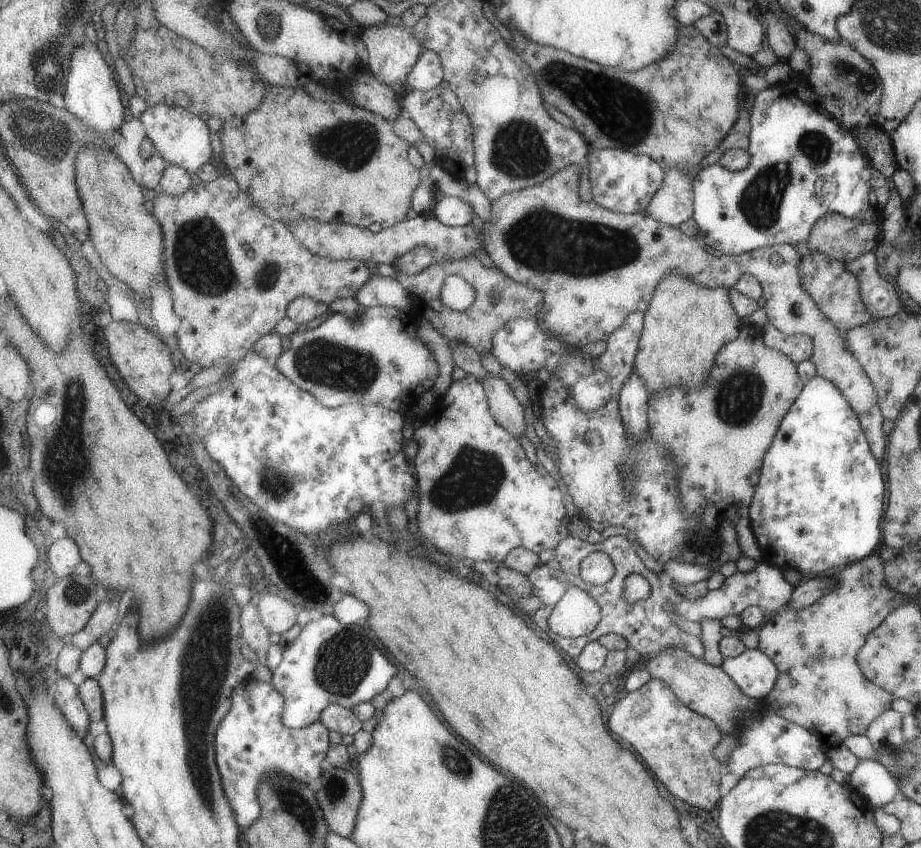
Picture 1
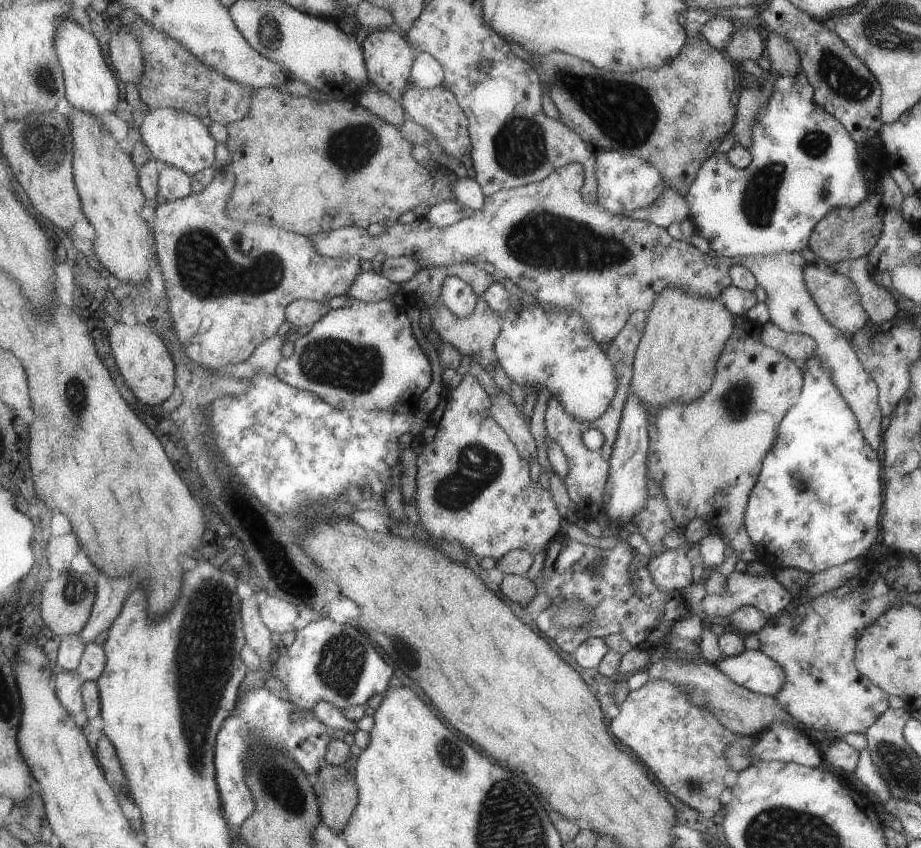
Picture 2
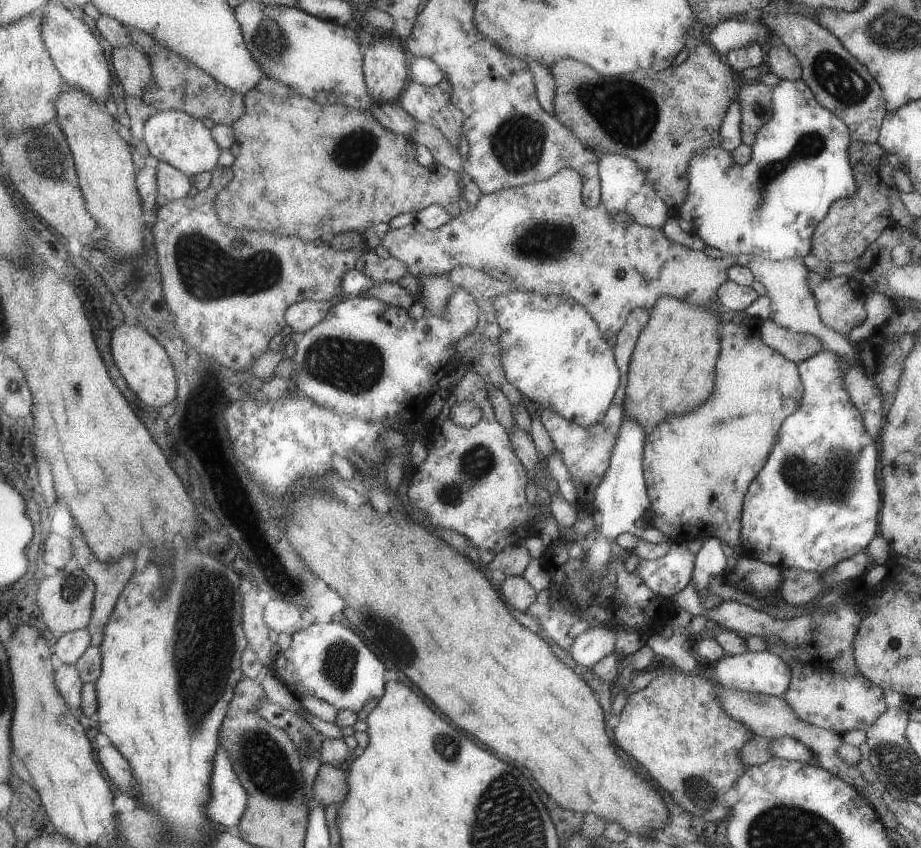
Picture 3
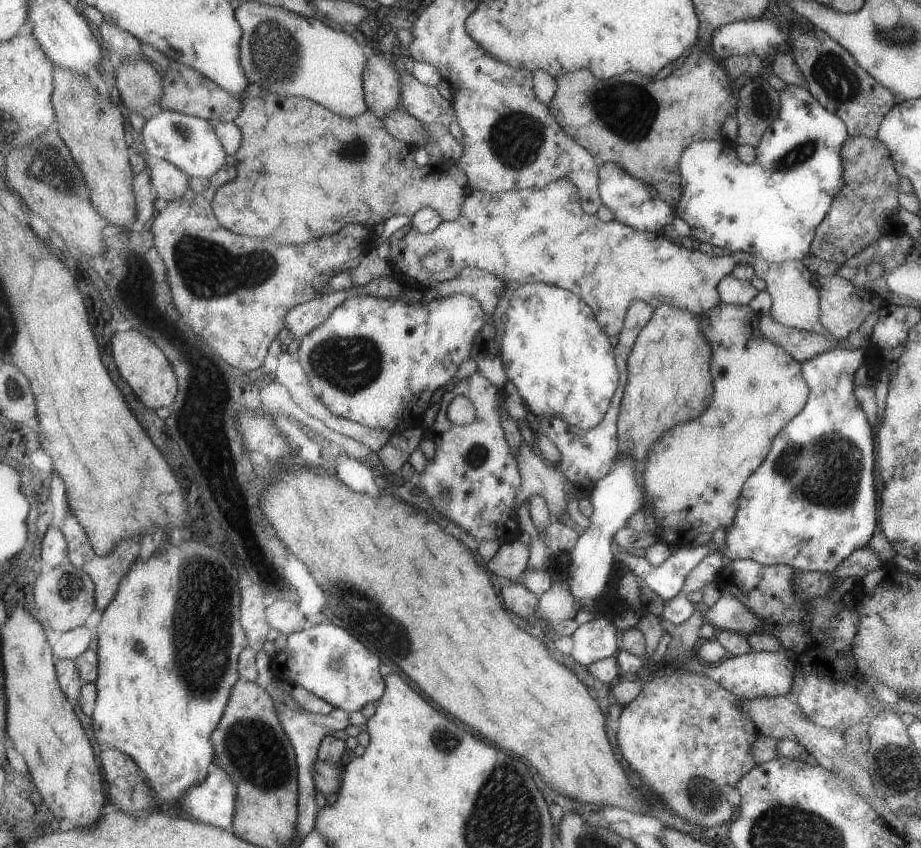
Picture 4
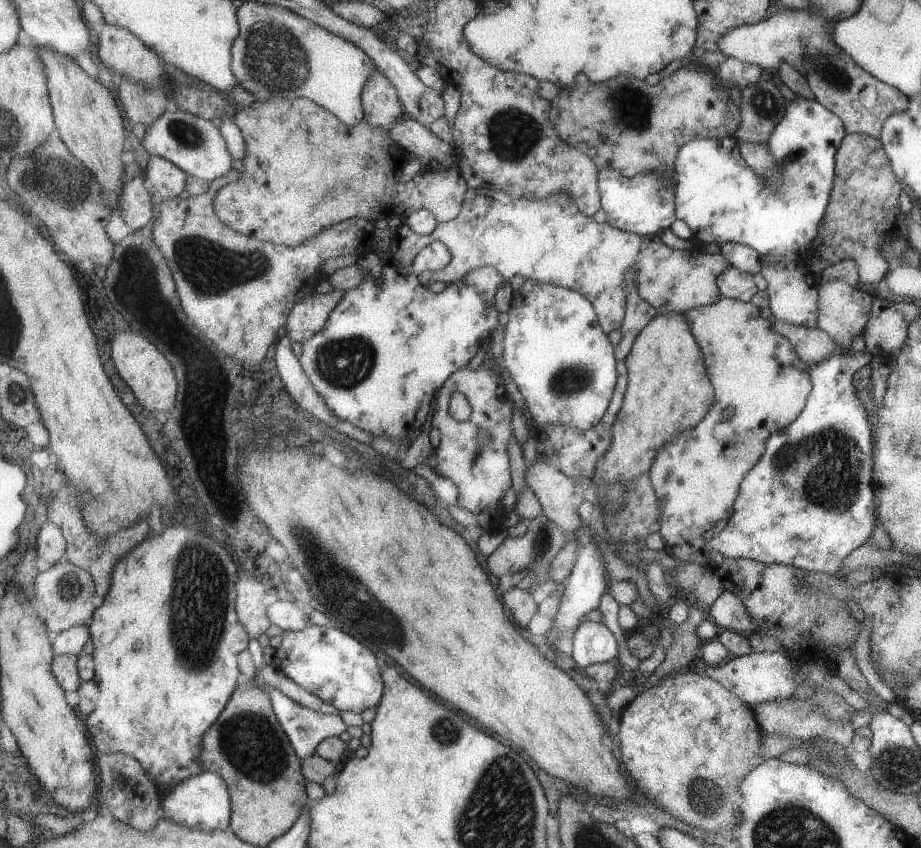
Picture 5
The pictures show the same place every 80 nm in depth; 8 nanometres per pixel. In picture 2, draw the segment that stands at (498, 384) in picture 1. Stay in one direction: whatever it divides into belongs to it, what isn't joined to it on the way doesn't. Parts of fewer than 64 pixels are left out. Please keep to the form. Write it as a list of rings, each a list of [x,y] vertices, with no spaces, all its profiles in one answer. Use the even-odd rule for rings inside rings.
[[[500,389],[499,394],[492,396],[492,407],[488,410],[488,414],[508,431],[508,435],[524,459],[530,461],[539,457],[538,444],[531,434],[529,422],[513,404],[513,398],[507,392]]]

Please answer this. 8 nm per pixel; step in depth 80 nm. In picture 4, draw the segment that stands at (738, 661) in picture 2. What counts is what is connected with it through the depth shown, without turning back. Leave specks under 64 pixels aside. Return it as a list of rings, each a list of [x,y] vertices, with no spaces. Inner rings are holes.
[[[783,645],[775,652],[752,652],[727,656],[716,665],[703,665],[703,674],[716,680],[725,690],[733,693],[739,700],[773,698],[788,696],[792,688],[793,664],[785,656]]]

